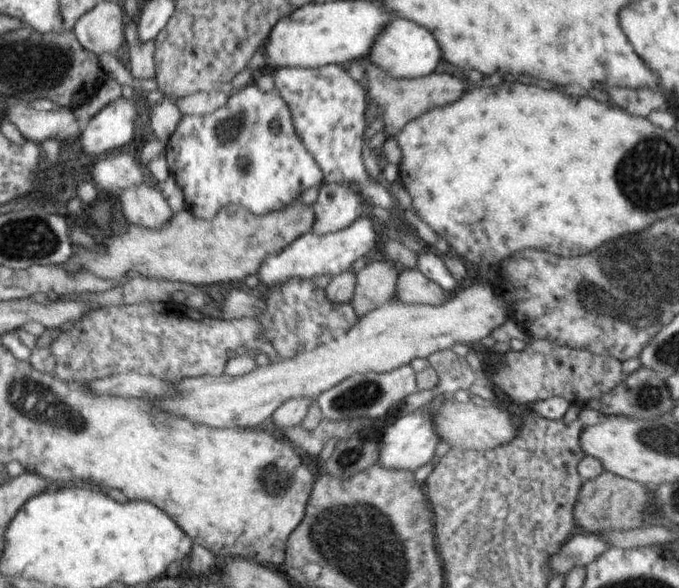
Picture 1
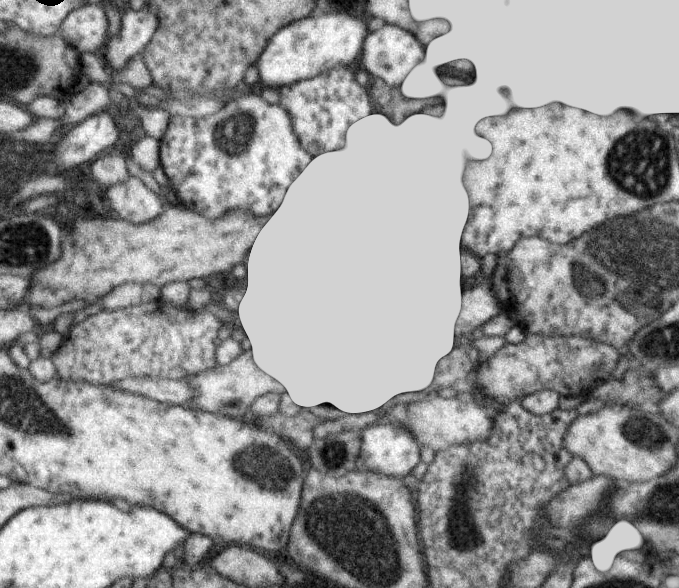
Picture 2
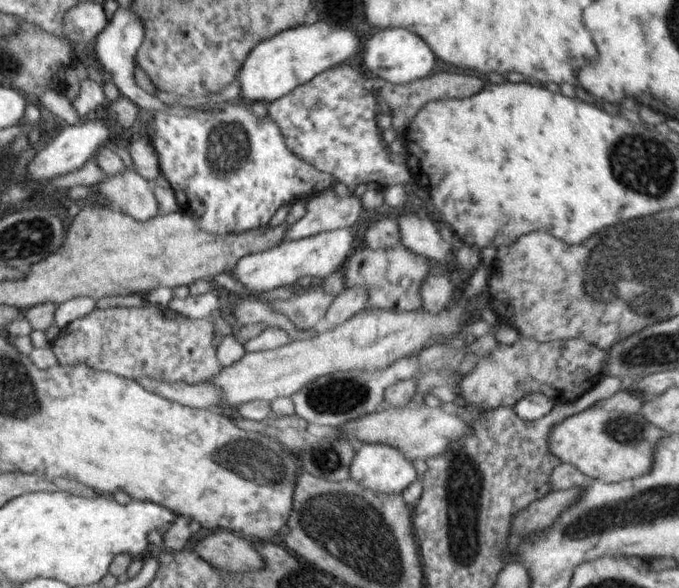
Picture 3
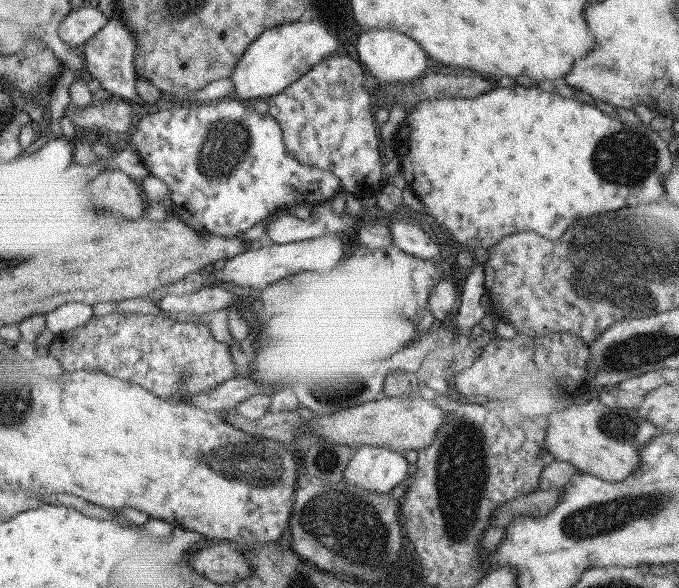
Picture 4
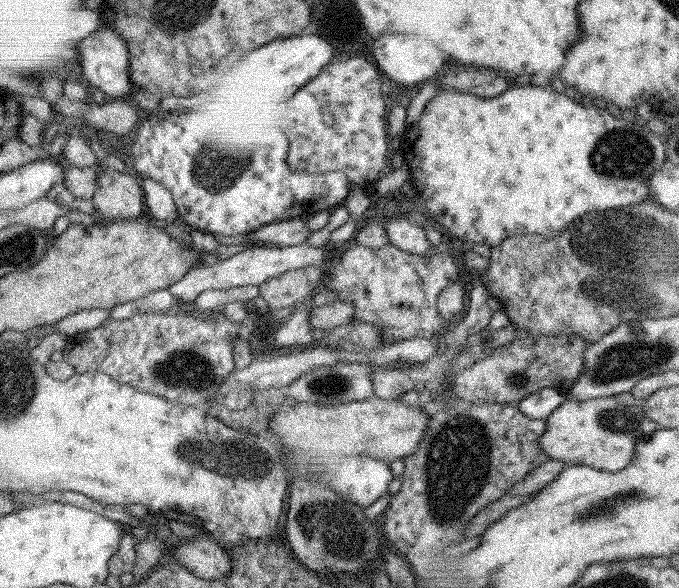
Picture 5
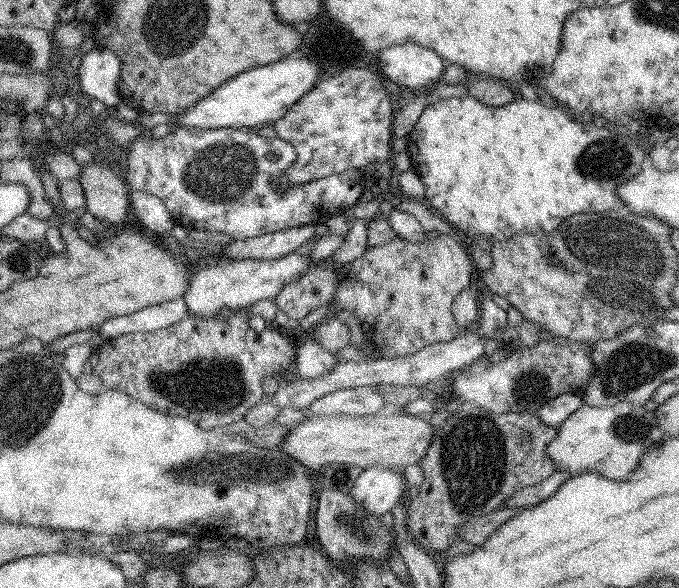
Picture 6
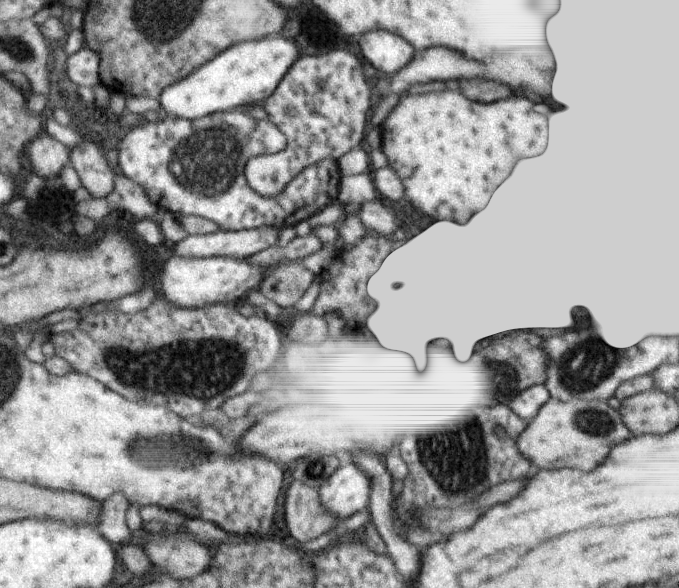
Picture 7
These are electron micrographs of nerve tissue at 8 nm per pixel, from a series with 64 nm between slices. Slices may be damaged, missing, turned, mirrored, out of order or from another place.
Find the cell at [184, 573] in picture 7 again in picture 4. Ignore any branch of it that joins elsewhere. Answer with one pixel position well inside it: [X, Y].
[221, 562]

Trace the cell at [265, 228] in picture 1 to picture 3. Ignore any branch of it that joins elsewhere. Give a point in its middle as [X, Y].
[107, 253]

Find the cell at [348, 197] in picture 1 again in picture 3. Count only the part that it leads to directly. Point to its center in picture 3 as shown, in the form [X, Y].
[326, 212]

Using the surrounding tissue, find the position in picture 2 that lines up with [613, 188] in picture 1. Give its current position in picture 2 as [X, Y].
[610, 177]

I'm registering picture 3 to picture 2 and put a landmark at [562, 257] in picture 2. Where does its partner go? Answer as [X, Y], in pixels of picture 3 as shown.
[577, 260]

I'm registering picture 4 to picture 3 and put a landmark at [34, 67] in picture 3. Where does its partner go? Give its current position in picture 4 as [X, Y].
[30, 74]

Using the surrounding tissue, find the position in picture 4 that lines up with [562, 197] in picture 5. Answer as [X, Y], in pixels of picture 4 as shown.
[558, 197]

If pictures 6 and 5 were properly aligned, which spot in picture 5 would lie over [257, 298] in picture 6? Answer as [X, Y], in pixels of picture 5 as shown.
[239, 286]

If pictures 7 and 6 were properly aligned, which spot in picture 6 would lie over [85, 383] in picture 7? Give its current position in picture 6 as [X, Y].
[116, 401]

